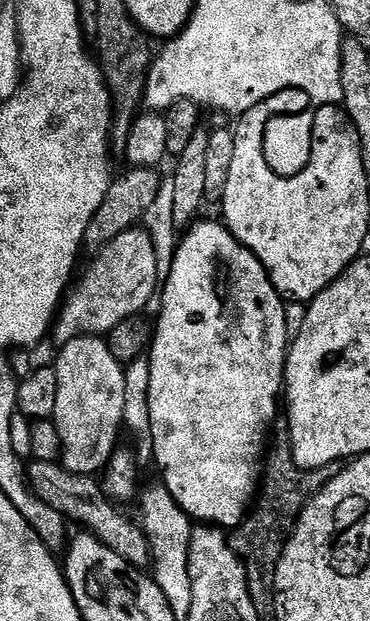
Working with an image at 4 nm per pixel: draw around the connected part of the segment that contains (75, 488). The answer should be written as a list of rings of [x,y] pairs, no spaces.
[[[33,460],[27,466],[26,476],[36,498],[58,511],[69,522],[77,521],[92,536],[96,537],[110,551],[114,551],[135,569],[144,571],[152,564],[152,552],[148,537],[143,528],[136,525],[123,513],[121,506],[108,496],[101,482],[95,476],[86,473],[70,473],[63,464],[56,461]]]

